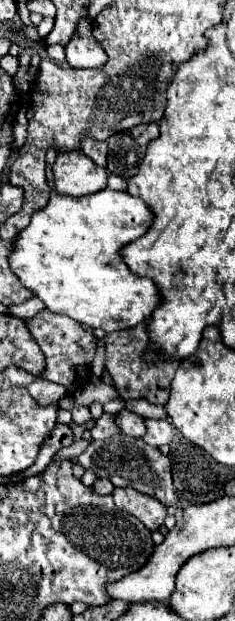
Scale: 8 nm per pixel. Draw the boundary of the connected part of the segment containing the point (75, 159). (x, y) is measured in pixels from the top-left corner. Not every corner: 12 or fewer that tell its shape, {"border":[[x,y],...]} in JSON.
{"border":[[82,151],[52,165],[56,193],[84,197],[106,189],[106,169]]}

